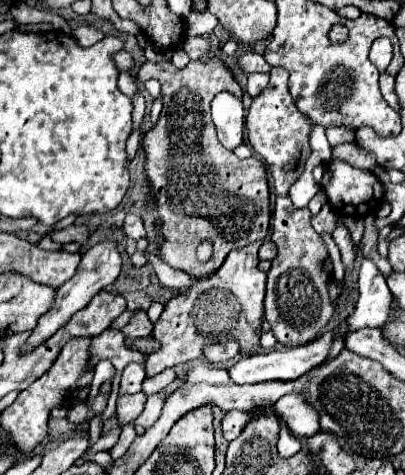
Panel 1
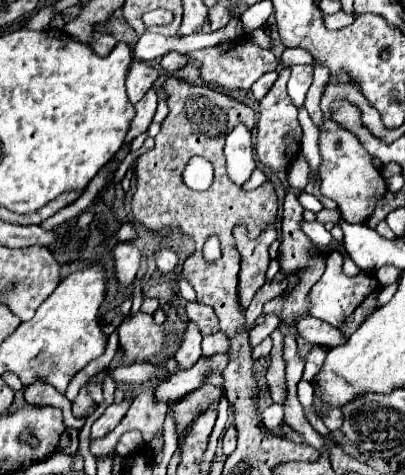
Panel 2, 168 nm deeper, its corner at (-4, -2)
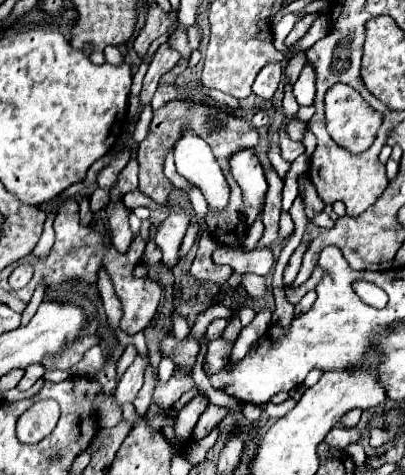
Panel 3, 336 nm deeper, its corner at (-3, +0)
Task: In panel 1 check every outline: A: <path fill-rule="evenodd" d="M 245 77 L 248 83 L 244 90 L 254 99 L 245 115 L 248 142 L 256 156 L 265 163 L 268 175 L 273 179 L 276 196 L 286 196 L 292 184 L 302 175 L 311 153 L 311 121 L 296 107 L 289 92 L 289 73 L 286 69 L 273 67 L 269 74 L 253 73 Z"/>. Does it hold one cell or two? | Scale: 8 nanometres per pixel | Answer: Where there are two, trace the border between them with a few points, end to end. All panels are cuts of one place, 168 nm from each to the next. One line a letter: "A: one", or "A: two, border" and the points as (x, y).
A: two, border (269, 74), (265, 86), (252, 98)

